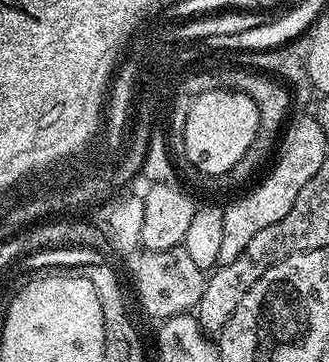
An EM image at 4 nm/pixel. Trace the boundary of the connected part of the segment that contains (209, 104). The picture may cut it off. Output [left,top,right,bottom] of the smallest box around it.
[182,87,258,179]

